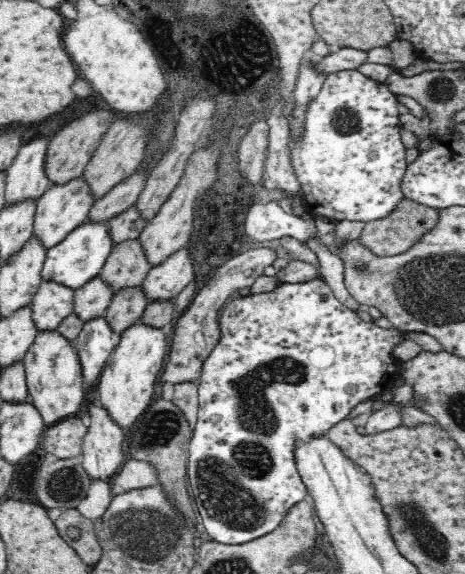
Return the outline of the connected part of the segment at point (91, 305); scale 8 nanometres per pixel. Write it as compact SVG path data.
M97 274L81 288L74 290L74 311L84 323L102 317L114 293L115 289Z

